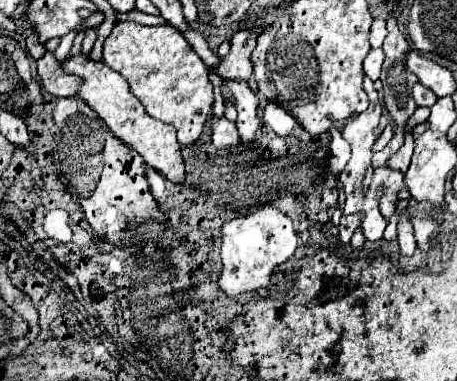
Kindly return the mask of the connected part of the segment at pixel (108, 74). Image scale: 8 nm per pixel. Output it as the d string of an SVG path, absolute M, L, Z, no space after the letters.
M82 32L76 35L75 45L71 49L73 55L61 63L65 73L83 77L83 85L79 87L79 97L105 121L109 131L121 143L125 143L131 151L137 151L145 159L147 167L163 173L173 183L183 183L185 181L185 165L183 165L179 141L175 137L175 127L169 127L169 125L161 123L159 119L149 117L147 111L143 109L141 101L131 93L129 85L125 83L125 79L121 79L121 75L117 71L109 69L105 63L93 63L87 57L83 57L81 49L79 49L83 38Z

